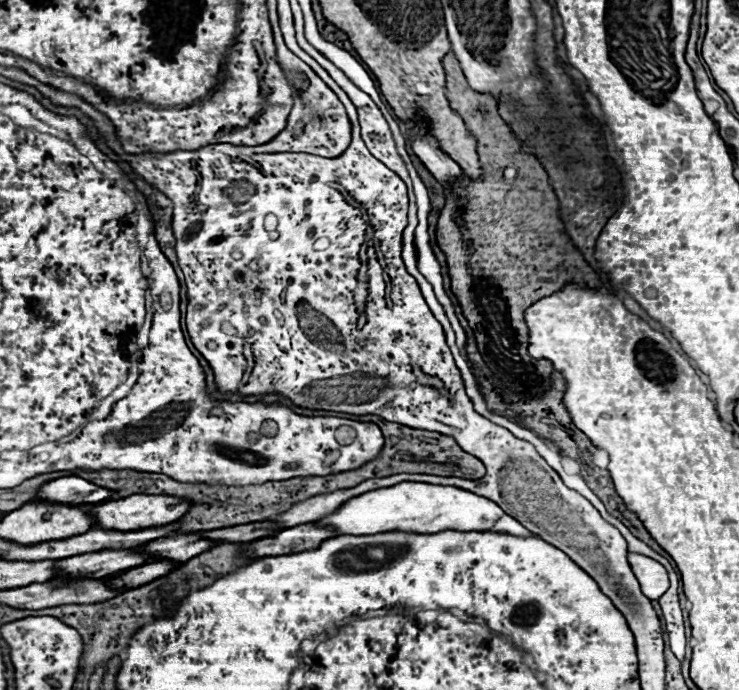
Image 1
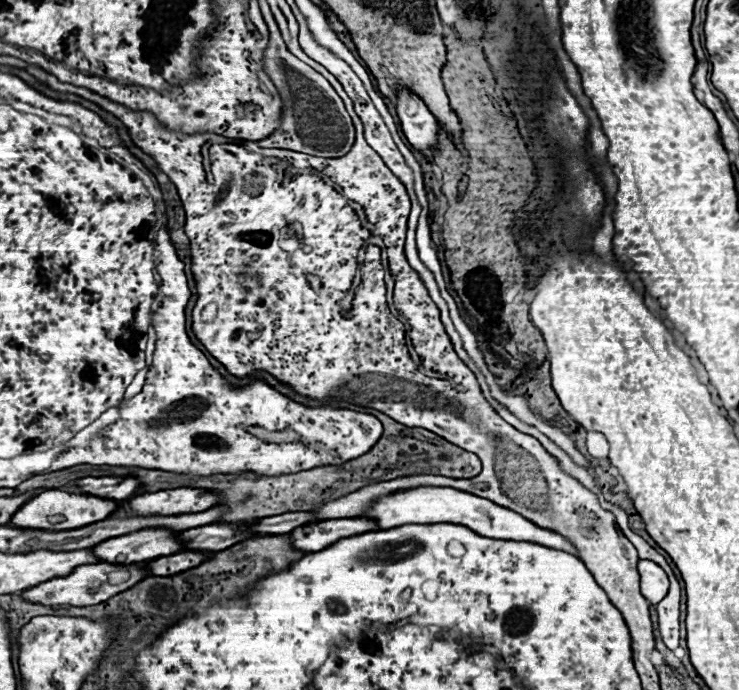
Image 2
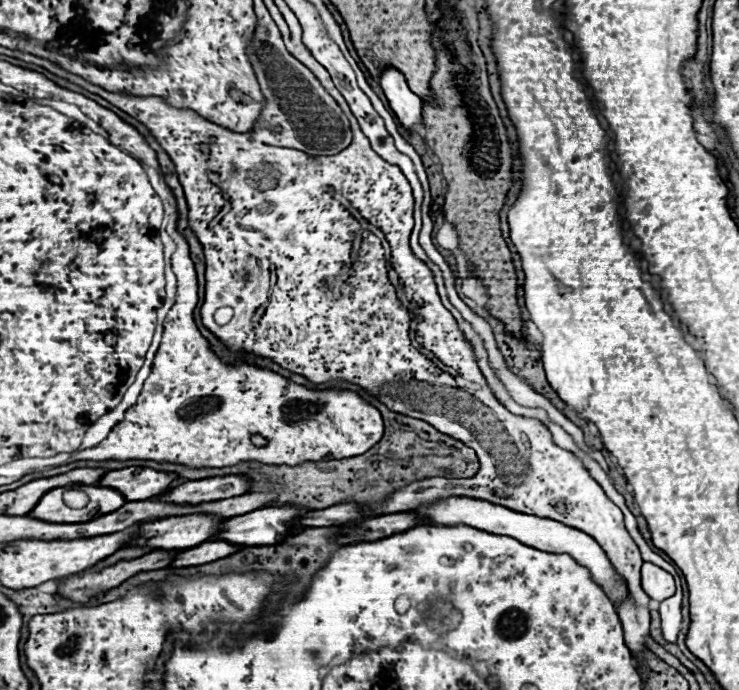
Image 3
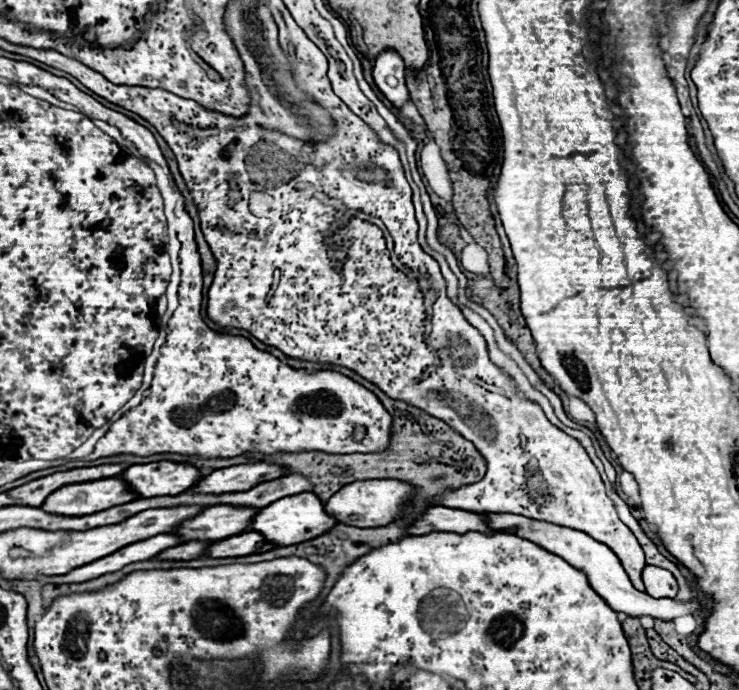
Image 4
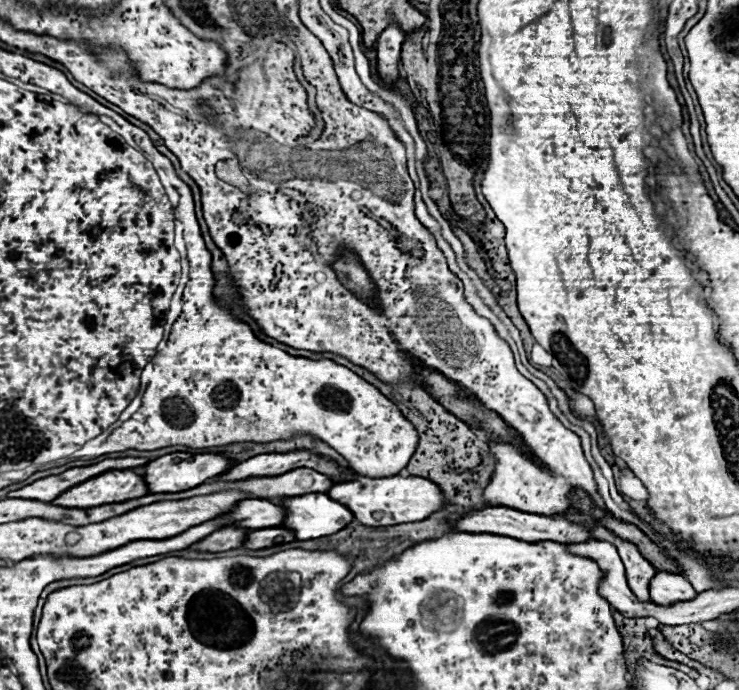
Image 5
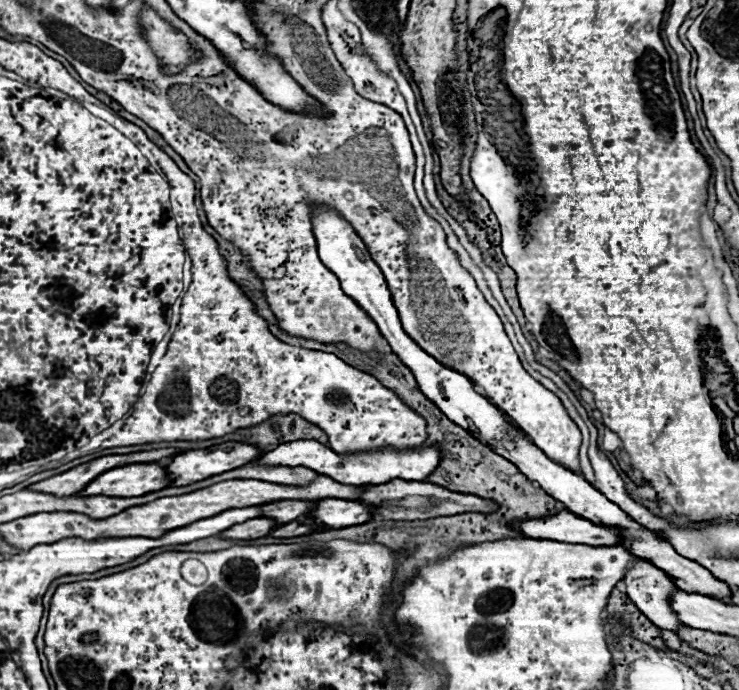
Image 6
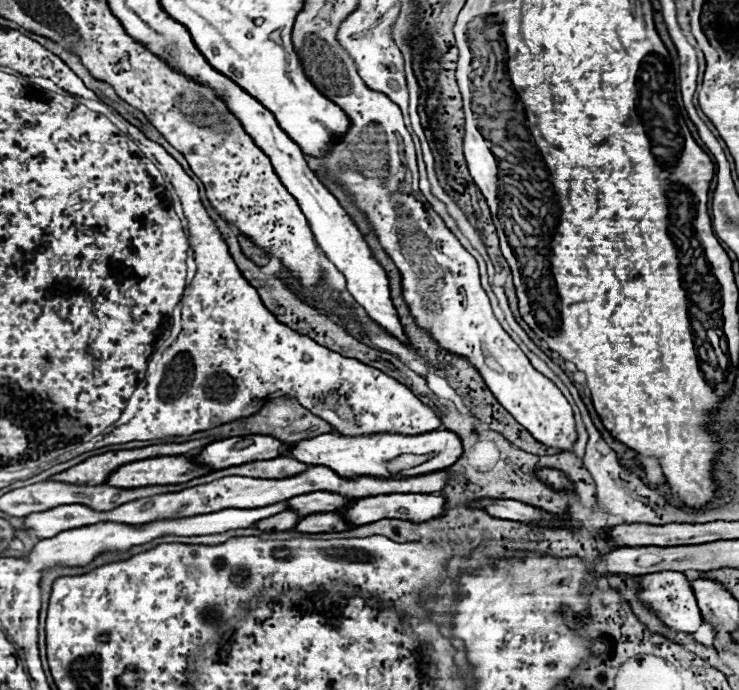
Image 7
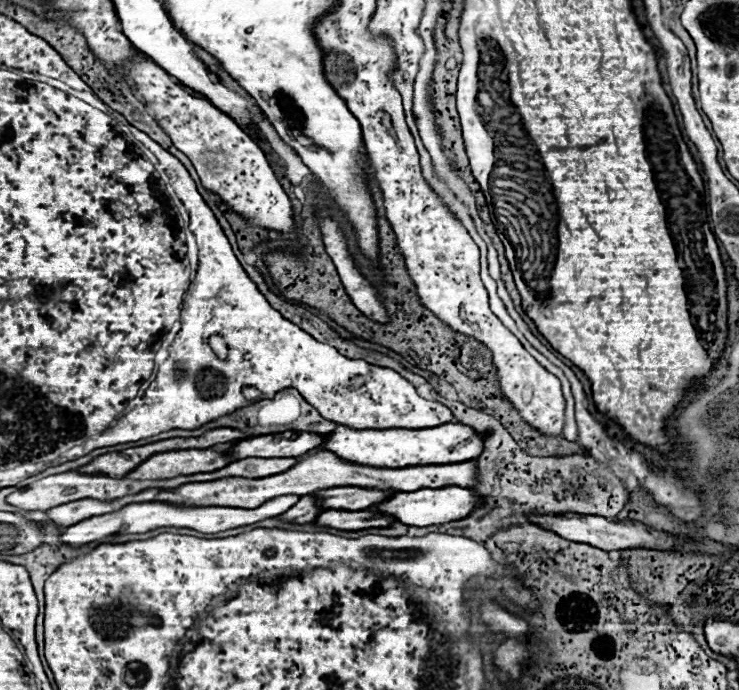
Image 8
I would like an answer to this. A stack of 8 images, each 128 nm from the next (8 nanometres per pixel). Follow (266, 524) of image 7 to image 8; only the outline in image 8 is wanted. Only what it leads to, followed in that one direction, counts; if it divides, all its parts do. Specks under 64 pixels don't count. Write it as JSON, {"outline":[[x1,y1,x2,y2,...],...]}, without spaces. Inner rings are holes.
{"outline":[[302,496,298,500,296,506,292,506,288,512,280,514,278,520,282,522,292,522,292,524,306,524,310,520,314,520,318,516,318,512,322,512,322,508,318,506,314,496]]}

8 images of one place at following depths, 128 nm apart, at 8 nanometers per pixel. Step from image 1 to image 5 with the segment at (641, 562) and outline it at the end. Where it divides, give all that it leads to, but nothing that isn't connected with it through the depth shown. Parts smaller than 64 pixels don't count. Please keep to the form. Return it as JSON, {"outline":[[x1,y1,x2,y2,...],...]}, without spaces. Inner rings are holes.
{"outline":[[658,570,656,576,650,580,650,598,656,604,674,604,682,600,692,600,694,596,694,588,682,574]]}

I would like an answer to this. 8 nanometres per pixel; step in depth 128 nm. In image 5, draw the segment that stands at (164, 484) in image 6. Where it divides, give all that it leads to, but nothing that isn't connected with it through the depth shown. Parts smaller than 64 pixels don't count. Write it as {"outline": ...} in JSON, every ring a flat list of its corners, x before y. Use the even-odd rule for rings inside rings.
{"outline":[[112,470,76,484,74,488,68,488,52,502,62,504,62,508,92,508,98,504,134,500,146,494,148,488,140,474,134,470]]}

